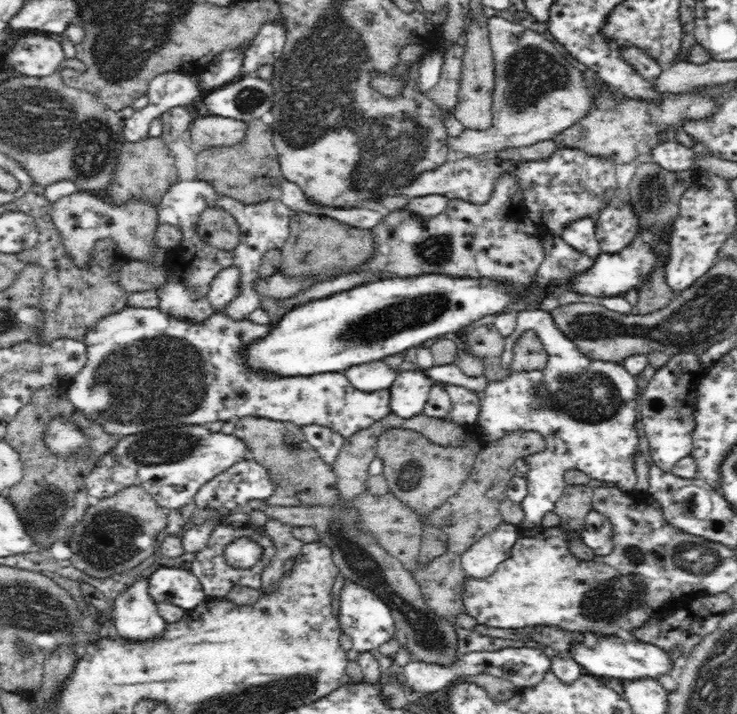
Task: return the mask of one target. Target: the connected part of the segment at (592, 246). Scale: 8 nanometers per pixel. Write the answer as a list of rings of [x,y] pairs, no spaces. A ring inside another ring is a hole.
[[[592,217],[579,218],[564,227],[558,236],[562,237],[570,246],[590,258],[598,258],[600,246],[596,240],[596,223]]]

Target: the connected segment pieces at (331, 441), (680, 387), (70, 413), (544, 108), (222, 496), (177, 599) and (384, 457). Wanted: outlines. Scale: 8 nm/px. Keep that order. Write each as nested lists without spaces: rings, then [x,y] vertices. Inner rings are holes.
[[[317,424],[304,426],[302,430],[307,442],[318,452],[321,460],[332,467],[346,439]]]
[[[685,351],[682,354],[674,354],[665,366],[656,370],[652,379],[644,390],[640,400],[640,410],[642,411],[642,430],[644,436],[650,445],[650,454],[652,455],[653,465],[660,468],[663,472],[669,473],[676,465],[676,462],[682,458],[691,456],[693,450],[692,432],[696,428],[696,419],[694,419],[694,403],[696,403],[697,386],[705,372],[713,365],[716,360],[712,360],[710,364],[699,362],[699,353]]]
[[[49,385],[39,389],[34,394],[32,402],[20,409],[20,414],[17,414],[16,418],[8,424],[4,440],[20,455],[24,475],[22,480],[9,488],[6,493],[20,515],[28,535],[34,538],[34,552],[30,551],[26,554],[20,552],[20,554],[8,556],[6,562],[10,562],[11,567],[42,573],[47,558],[38,552],[42,552],[44,548],[50,548],[57,542],[67,544],[73,532],[72,526],[83,519],[85,510],[90,505],[95,506],[100,500],[96,496],[87,494],[84,488],[84,477],[92,472],[99,458],[114,448],[120,439],[121,436],[112,436],[96,422],[90,422],[81,411],[74,407],[74,404],[70,403],[66,392],[60,390],[59,386]],[[58,417],[74,421],[80,427],[80,431],[84,431],[84,435],[90,439],[90,448],[85,457],[68,457],[68,460],[65,460],[64,457],[58,457],[47,447],[39,444],[44,438],[49,422]]]
[[[496,15],[488,18],[486,23],[495,63],[492,126],[483,131],[464,129],[460,136],[448,137],[445,144],[450,151],[487,156],[504,148],[520,148],[553,140],[552,136],[580,122],[580,118],[592,110],[594,98],[590,86],[584,84],[584,74],[560,54],[554,42],[539,32]]]
[[[254,459],[243,460],[242,462],[236,462],[232,468],[224,470],[224,473],[218,474],[216,478],[212,478],[212,481],[206,481],[195,494],[194,502],[197,508],[213,508],[221,514],[226,514],[230,510],[236,510],[236,508],[247,508],[251,501],[258,499],[267,499],[273,494],[275,484],[277,482],[270,479],[268,471],[260,465]]]
[[[160,566],[148,578],[148,593],[158,602],[170,602],[180,608],[196,608],[206,600],[203,586],[191,571]]]
[[[392,428],[380,436],[376,456],[382,460],[382,474],[390,492],[416,514],[424,516],[428,512],[434,514],[434,510],[459,492],[471,476],[475,458],[483,448],[477,438],[466,440],[460,448],[443,448],[414,430]]]

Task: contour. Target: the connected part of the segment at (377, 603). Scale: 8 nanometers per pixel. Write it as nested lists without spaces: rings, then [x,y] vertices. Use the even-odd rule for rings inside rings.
[[[346,580],[340,593],[340,614],[338,622],[342,632],[352,638],[353,648],[358,652],[374,650],[384,642],[390,642],[396,636],[395,620],[390,607],[377,594],[360,586],[358,582]]]

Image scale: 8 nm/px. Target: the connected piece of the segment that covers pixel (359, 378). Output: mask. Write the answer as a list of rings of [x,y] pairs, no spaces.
[[[379,360],[350,367],[343,373],[356,390],[372,392],[389,389],[398,372]]]

